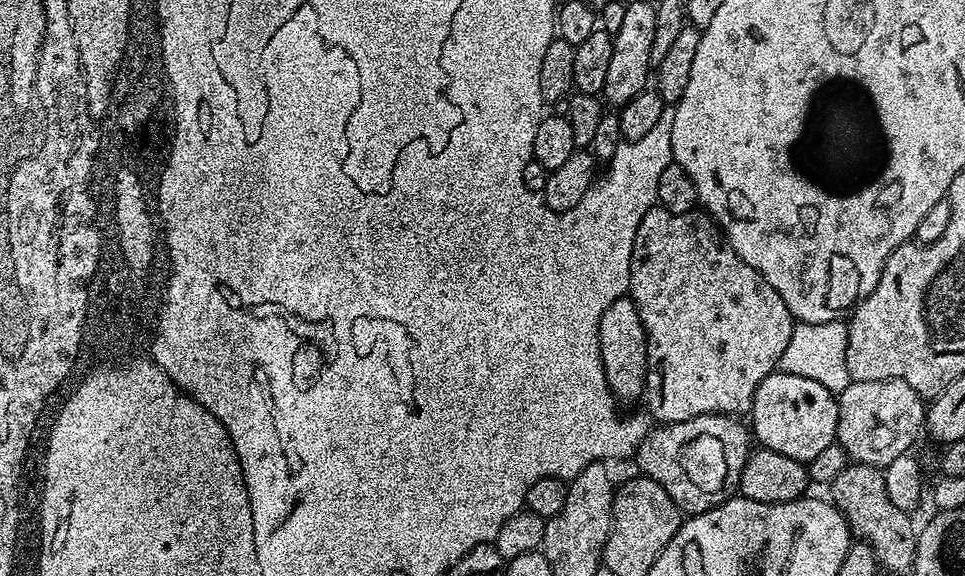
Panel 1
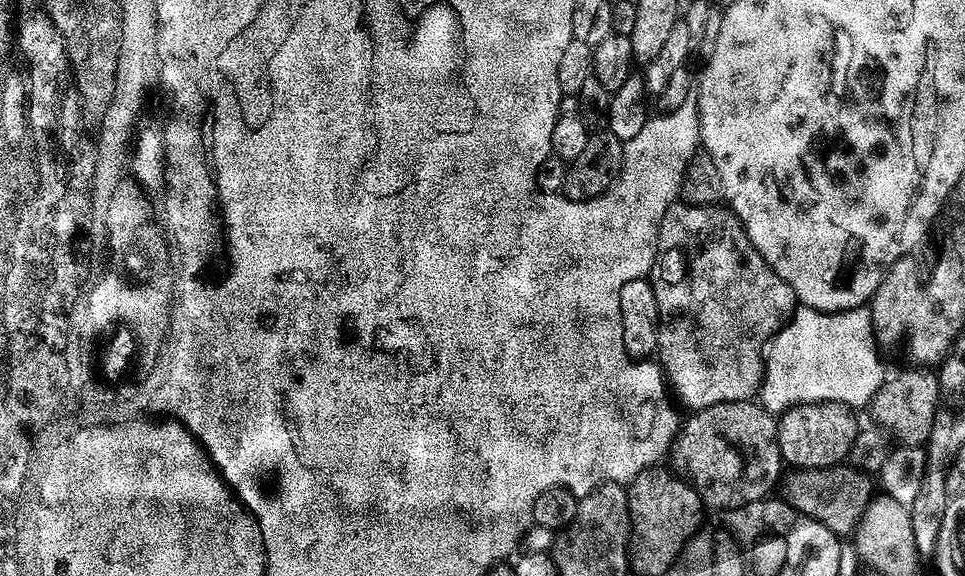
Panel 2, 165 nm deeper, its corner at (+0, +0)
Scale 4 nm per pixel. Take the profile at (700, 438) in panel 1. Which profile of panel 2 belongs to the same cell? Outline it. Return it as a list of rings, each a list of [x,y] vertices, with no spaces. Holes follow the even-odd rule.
[[[755,399],[738,402],[722,402],[718,406],[702,408],[691,413],[692,416],[680,425],[680,432],[672,443],[670,453],[671,467],[683,476],[696,492],[708,510],[727,510],[740,508],[743,504],[753,504],[773,495],[772,487],[782,480],[782,461],[778,446],[778,420],[763,404]]]

